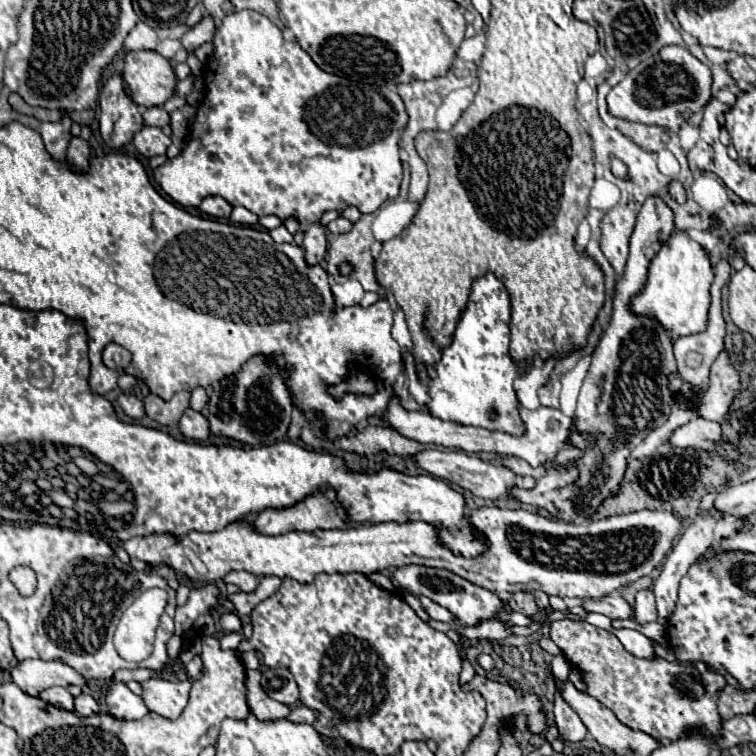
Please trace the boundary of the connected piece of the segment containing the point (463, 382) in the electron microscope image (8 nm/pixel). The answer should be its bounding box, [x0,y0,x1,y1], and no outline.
[429,274,523,434]

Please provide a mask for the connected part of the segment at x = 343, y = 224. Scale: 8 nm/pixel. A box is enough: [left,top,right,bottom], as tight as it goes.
[327,216,351,234]

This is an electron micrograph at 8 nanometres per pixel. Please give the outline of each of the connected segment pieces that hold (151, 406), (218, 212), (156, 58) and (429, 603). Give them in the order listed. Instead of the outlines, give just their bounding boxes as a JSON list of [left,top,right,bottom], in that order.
[[143,392,191,426],[199,196,231,218],[121,50,175,106],[419,596,455,622]]

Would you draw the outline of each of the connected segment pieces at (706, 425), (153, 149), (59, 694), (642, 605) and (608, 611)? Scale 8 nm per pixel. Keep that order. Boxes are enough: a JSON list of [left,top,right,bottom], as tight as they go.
[[669,418,739,460],[133,126,171,158],[39,686,73,710],[635,590,657,624],[581,594,633,620]]

